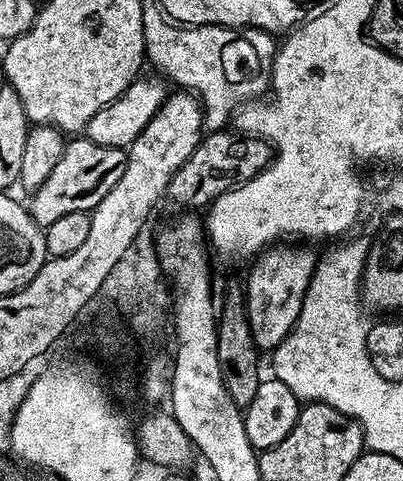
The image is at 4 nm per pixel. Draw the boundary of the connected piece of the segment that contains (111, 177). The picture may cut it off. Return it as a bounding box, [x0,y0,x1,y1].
[26,139,127,227]

